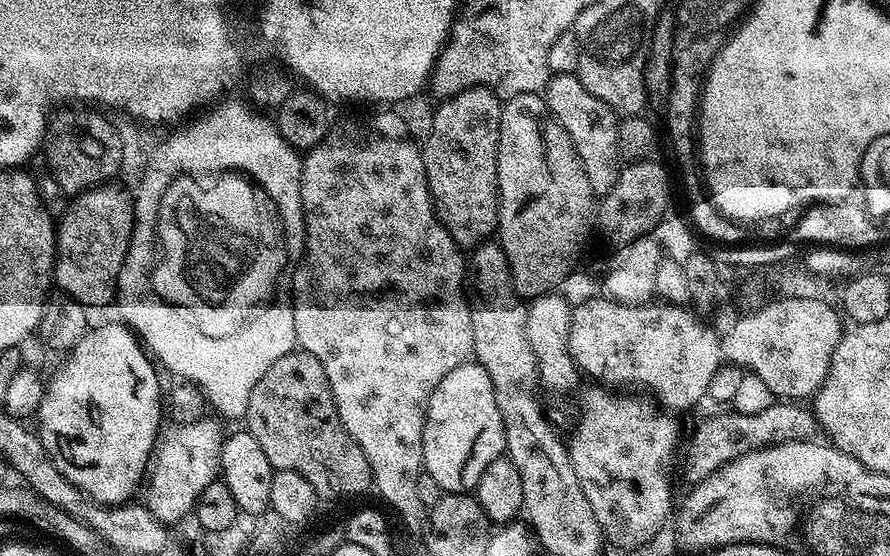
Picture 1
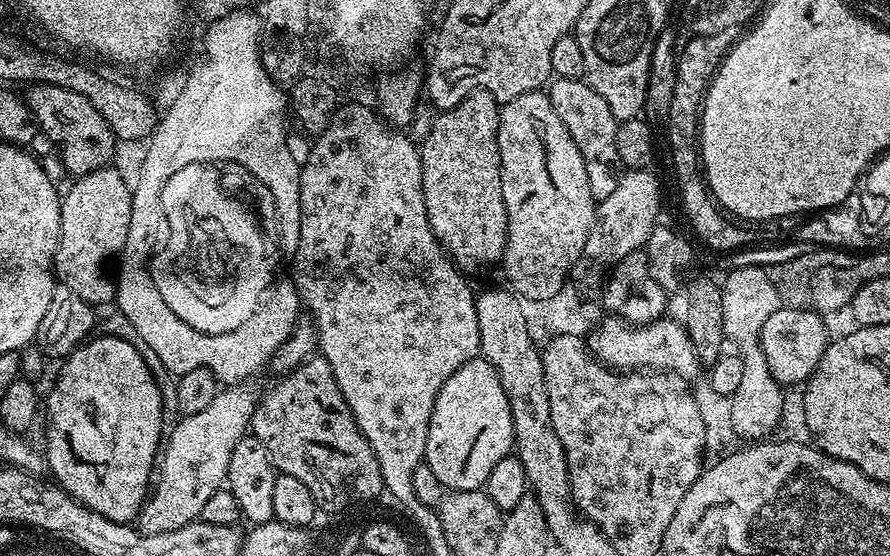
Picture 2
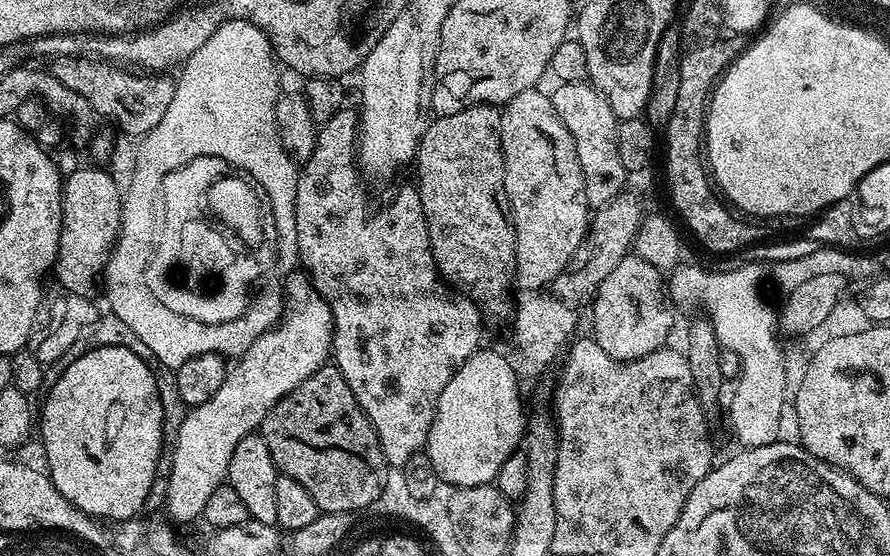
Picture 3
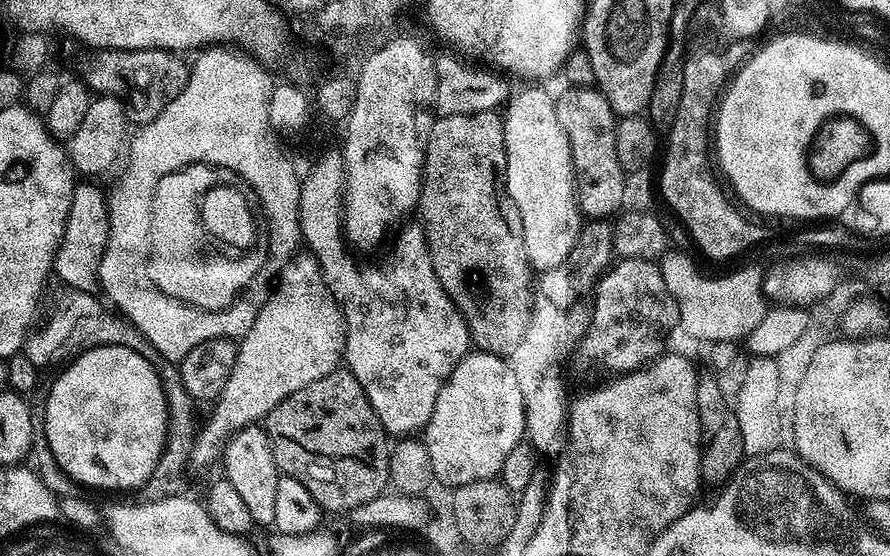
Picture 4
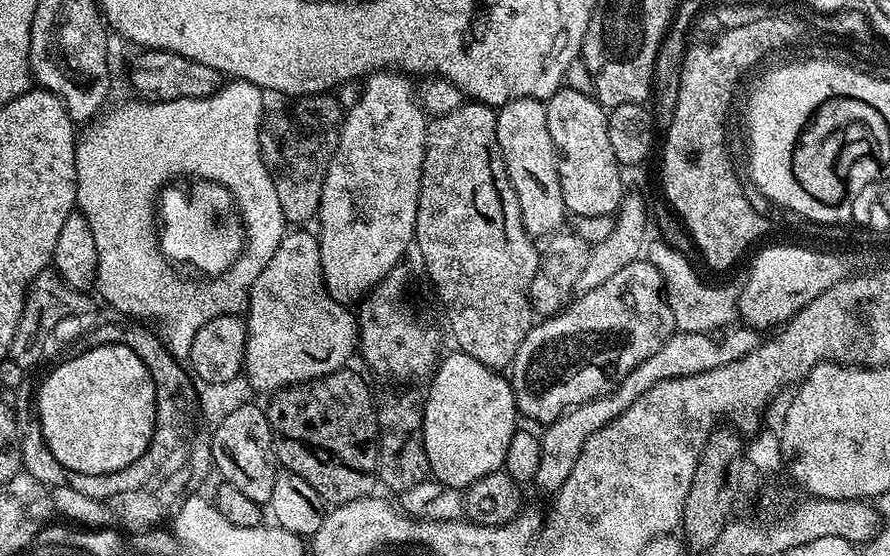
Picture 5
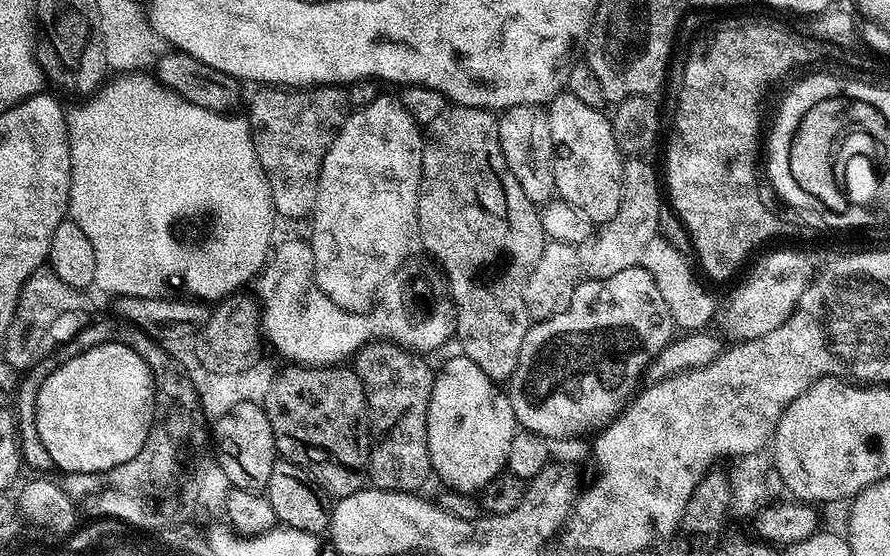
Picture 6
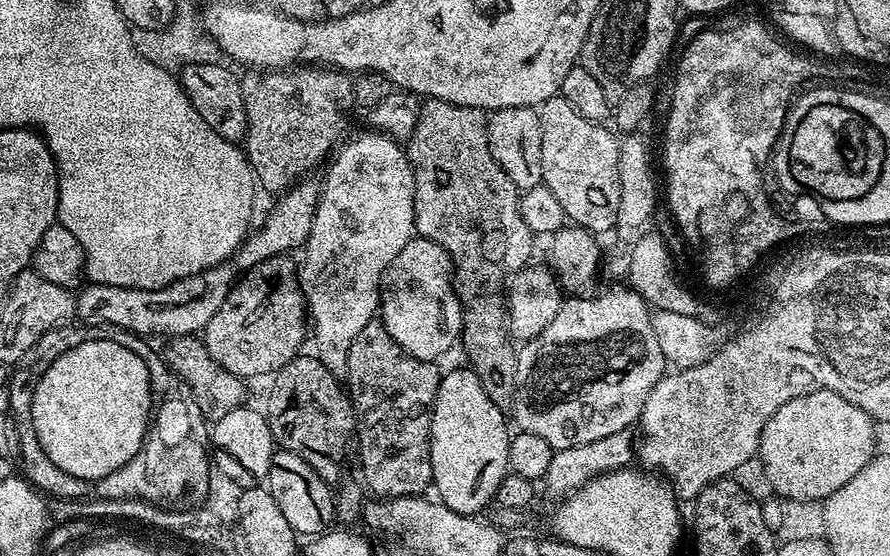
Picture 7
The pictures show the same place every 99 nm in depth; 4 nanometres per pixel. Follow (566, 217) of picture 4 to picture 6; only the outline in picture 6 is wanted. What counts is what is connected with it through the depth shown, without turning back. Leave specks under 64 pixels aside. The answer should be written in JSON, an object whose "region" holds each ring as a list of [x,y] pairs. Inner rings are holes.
{"region":[[[539,104],[514,106],[503,109],[498,119],[500,121],[498,138],[510,174],[518,178],[518,186],[522,186],[522,194],[526,194],[526,198],[530,198],[532,204],[537,206],[547,204],[553,199],[556,191],[552,173],[552,139],[547,111]]]}

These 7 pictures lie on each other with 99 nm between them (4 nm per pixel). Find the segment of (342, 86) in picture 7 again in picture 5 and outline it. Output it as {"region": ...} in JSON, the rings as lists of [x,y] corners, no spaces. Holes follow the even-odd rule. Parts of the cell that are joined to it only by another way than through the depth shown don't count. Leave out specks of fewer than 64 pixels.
{"region":[[[313,94],[297,99],[289,112],[276,112],[265,115],[260,126],[260,157],[264,160],[266,170],[278,190],[278,203],[282,206],[285,221],[292,226],[304,226],[308,219],[320,211],[322,186],[326,178],[329,157],[323,156],[324,143],[328,140],[328,131],[335,129],[342,120],[342,109],[332,94]]]}

